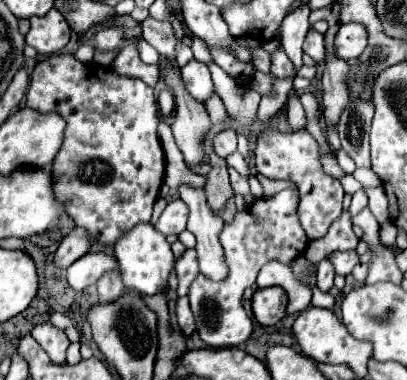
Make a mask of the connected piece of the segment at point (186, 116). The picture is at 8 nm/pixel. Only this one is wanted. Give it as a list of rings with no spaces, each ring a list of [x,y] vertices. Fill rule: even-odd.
[[[159,56],[159,68],[163,82],[175,96],[175,122],[171,124],[175,142],[185,154],[187,164],[201,164],[201,160],[205,158],[203,138],[211,128],[209,114],[201,102],[189,96],[179,68],[175,68],[169,58]]]

